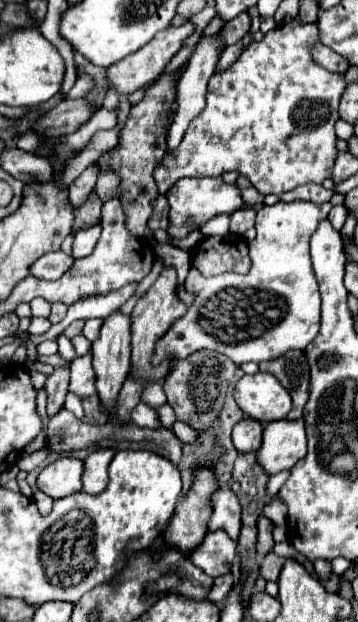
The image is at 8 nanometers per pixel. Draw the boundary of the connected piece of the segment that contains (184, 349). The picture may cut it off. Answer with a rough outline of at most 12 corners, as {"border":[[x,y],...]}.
{"border":[[332,204],[258,208],[246,275],[208,280],[152,366],[234,364],[320,330],[308,240]]}

